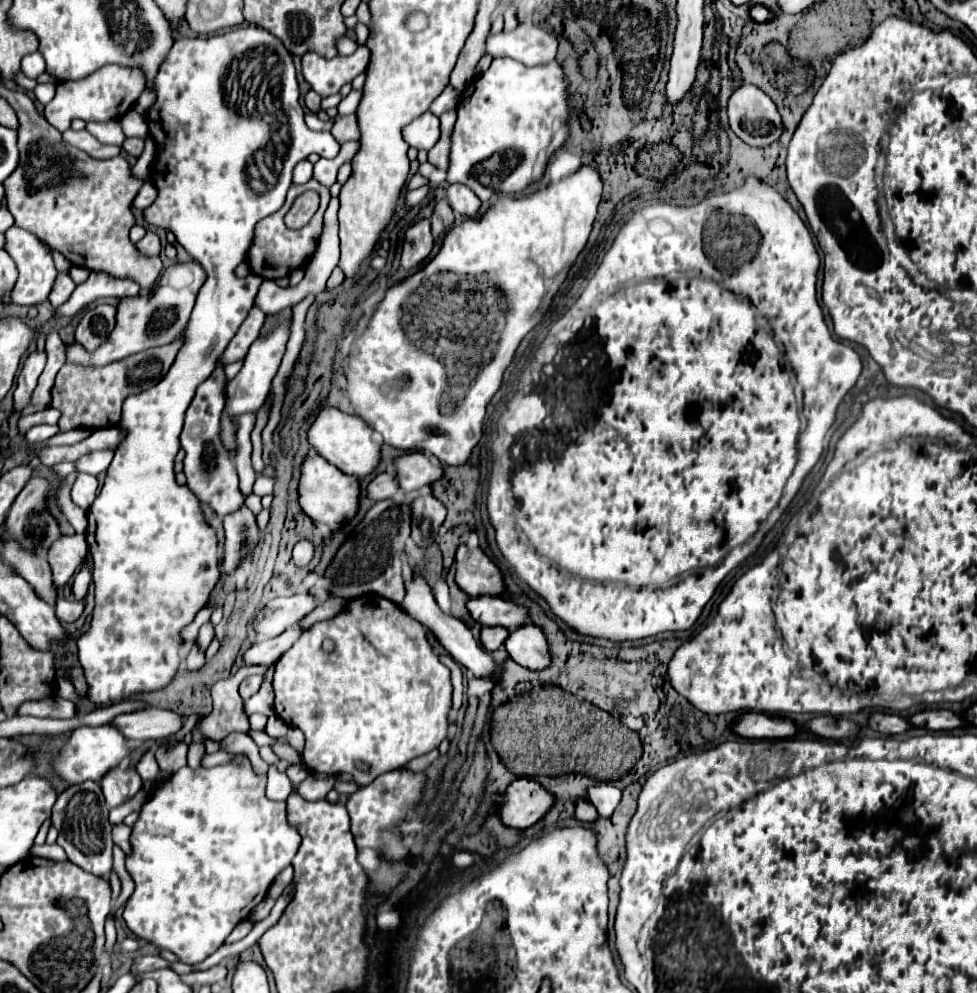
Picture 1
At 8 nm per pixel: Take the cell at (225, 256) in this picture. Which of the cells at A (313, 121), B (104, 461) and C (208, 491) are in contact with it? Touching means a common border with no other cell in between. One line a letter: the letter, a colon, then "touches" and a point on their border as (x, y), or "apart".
A: touches (314, 129)
B: touches (111, 461)
C: touches (189, 404)

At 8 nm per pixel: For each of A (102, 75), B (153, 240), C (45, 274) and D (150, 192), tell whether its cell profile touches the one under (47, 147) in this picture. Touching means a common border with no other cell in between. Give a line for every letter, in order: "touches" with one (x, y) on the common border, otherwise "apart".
A: touches (53, 125)
B: touches (142, 253)
C: touches (34, 234)
D: touches (137, 193)

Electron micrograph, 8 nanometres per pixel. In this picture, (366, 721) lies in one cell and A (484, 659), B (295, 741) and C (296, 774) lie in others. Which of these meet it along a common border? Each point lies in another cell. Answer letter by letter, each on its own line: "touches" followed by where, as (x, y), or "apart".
A: touches (413, 618)
B: touches (303, 735)
C: touches (306, 765)

